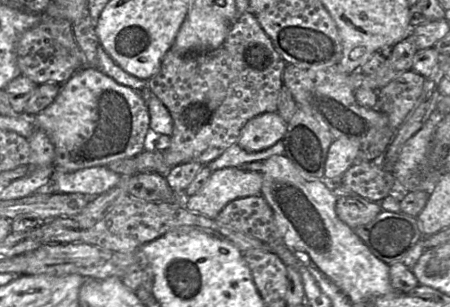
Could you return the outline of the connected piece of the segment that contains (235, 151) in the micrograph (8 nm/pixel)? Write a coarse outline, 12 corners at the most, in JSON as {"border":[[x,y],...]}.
{"border":[[283,139],[258,152],[234,144],[203,166],[215,171],[285,155]]}

